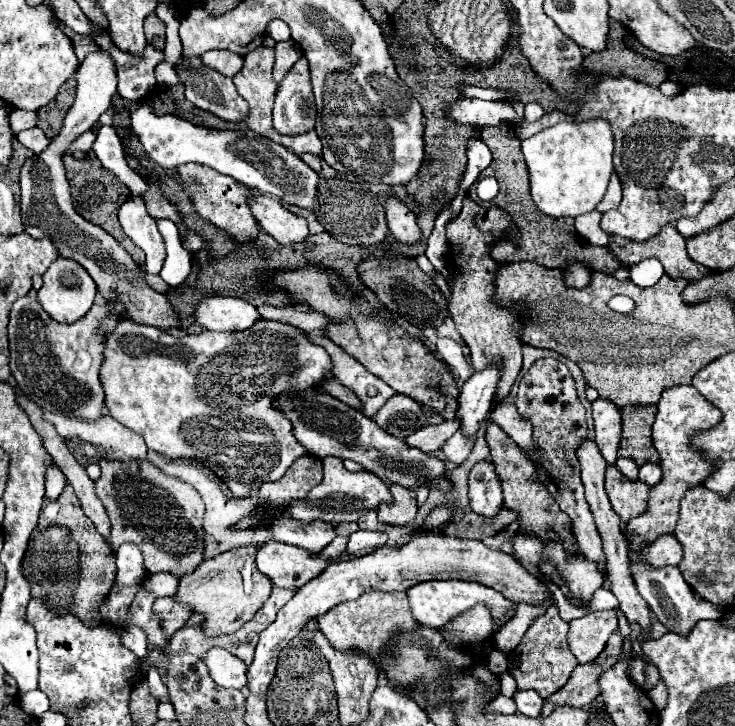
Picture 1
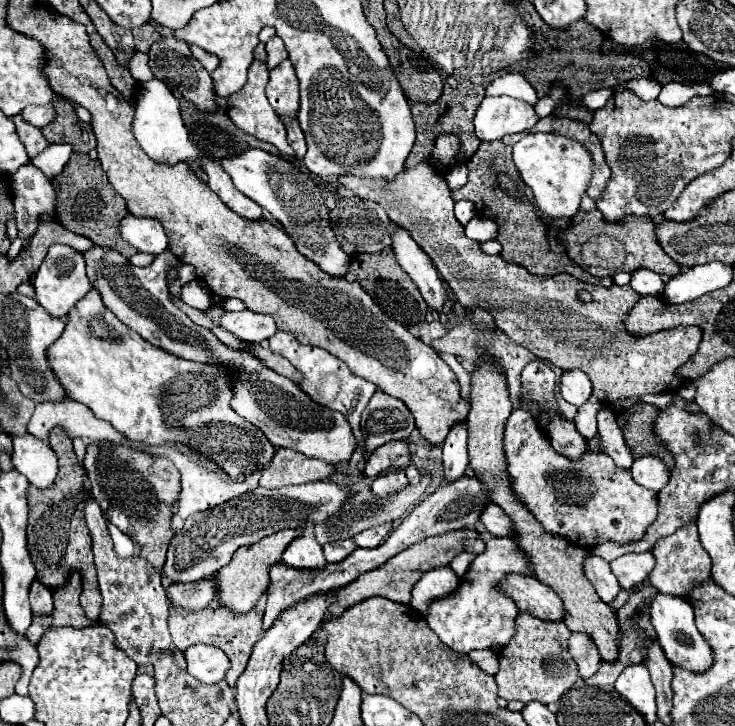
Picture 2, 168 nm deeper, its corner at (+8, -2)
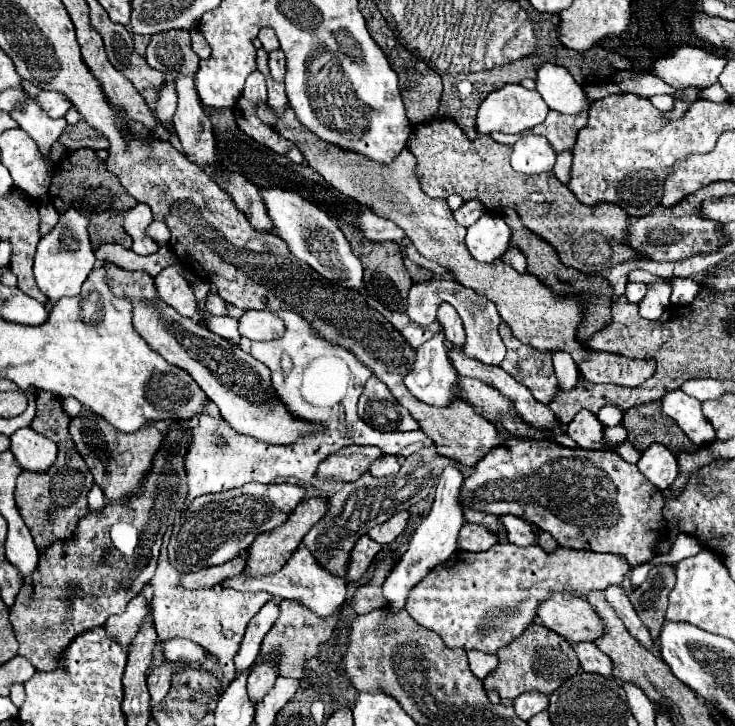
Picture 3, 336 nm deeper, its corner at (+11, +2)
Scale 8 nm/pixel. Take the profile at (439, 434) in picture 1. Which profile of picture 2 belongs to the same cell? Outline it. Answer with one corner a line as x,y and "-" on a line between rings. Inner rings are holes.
388,442
380,448
376,448
370,458
362,466
364,476
378,476
390,466
408,466
410,464
410,450
406,442

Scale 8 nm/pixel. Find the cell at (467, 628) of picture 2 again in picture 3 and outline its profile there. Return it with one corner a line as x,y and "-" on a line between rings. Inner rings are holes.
497,542
485,552
463,552
457,550
449,562
443,562
433,572
429,572
407,596
405,610
415,622
437,632
445,646
463,648
463,650
481,650
497,652
499,648
513,642
535,618
537,604
545,600
551,592
569,592
585,594
589,590
603,590
609,584
621,584
633,566
619,554
601,554
593,550
573,550
559,548
553,554
547,554
539,546
517,546
511,542

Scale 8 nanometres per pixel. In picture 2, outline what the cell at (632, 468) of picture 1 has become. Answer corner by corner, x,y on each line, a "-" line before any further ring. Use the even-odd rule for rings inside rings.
602,408
598,414
598,434
600,434
600,452
606,452
616,462
616,466
630,468
634,462
632,452
624,442
624,434
616,424
616,416
608,408

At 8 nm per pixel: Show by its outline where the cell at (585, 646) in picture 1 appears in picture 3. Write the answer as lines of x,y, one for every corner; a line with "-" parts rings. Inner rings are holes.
579,642
575,646
575,654
581,662
581,668
585,672
595,672
601,676
609,676
611,674
611,660
593,644
593,642

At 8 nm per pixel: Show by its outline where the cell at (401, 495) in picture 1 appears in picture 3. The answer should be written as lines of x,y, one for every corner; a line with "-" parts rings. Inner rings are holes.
383,456
377,462
373,462
373,466
369,468
373,478
385,478
385,476
393,476
399,472
399,462
397,456

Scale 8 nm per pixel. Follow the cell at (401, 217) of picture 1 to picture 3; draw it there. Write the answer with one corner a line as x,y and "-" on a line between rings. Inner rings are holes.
441,304
437,308
437,320
443,326
443,334
449,342
453,342
455,346
463,346
465,344
465,330
463,330
463,322
459,318
459,314
455,312
453,306
449,304

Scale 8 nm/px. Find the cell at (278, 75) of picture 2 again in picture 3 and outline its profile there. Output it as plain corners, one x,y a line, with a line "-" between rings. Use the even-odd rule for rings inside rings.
275,50
269,54
269,70
271,70
273,80
283,82
283,78
285,78
285,54
281,50

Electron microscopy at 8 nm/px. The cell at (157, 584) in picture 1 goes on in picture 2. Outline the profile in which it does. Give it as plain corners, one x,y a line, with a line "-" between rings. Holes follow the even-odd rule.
328,480
286,486
278,490
258,486
252,492
246,492
210,510
188,516
182,530
178,530
170,542
168,568
164,564
164,574
174,582
196,582
210,578
232,560
232,554
238,548
260,542
264,536
270,536
284,528
302,528
326,522
328,516
340,510
346,498
348,488

